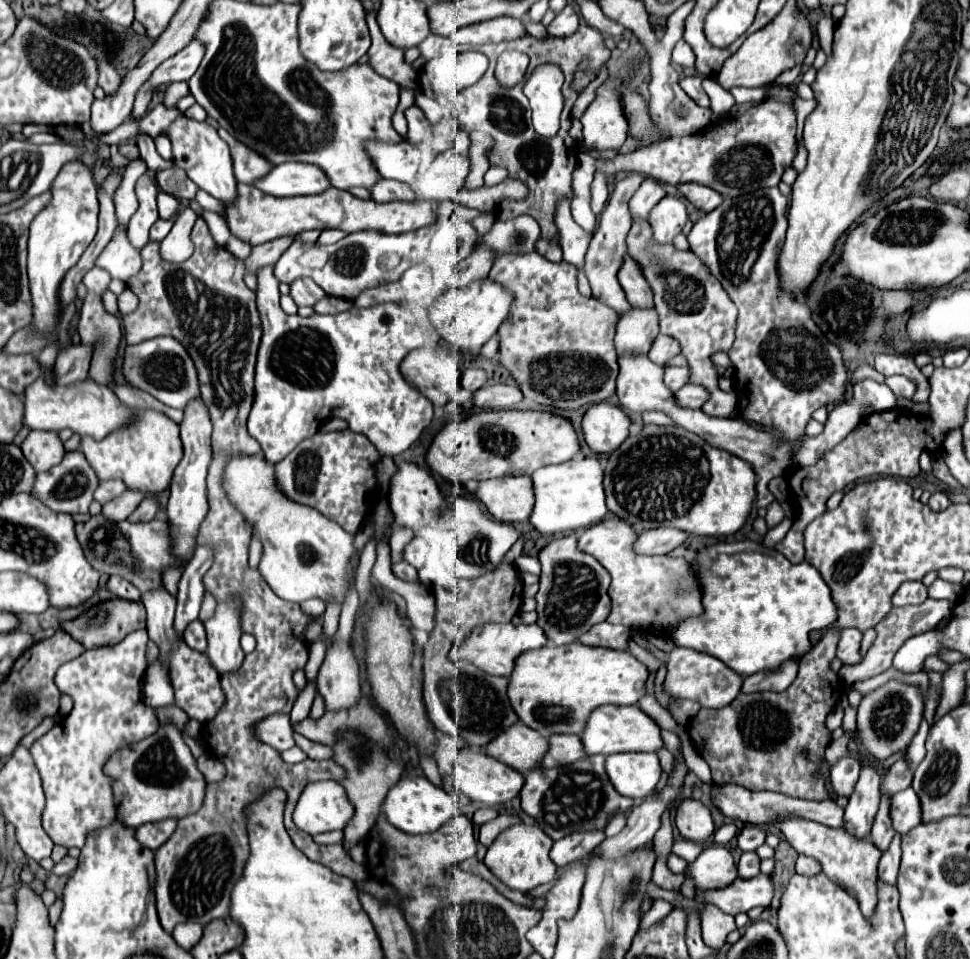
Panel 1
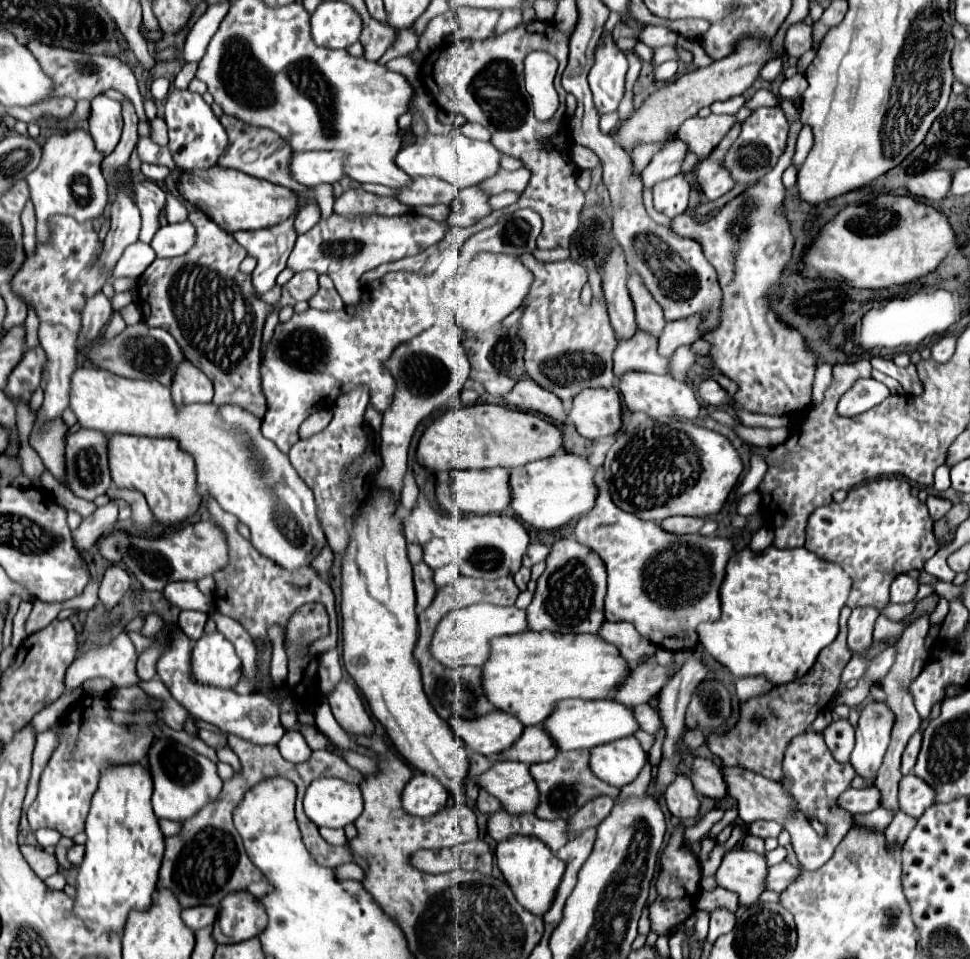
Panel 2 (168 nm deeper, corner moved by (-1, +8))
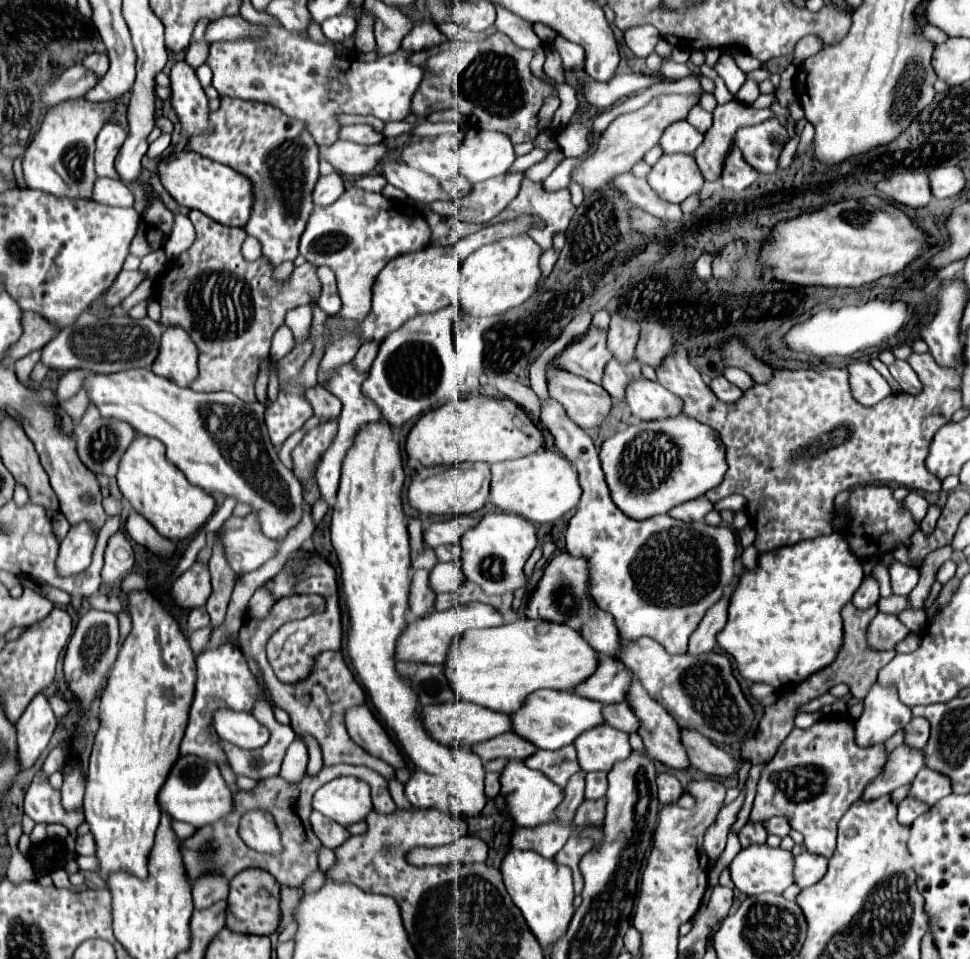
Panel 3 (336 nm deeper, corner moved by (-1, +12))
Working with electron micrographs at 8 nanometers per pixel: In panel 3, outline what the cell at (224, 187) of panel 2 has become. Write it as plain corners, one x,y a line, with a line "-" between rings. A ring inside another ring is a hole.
181,151
181,153
171,153
167,159
161,159
157,173
167,193
179,205
187,209
197,209
207,217
229,227
243,227
249,221
249,209
253,203
251,185
249,179
241,177
235,169
223,163
215,163
193,151

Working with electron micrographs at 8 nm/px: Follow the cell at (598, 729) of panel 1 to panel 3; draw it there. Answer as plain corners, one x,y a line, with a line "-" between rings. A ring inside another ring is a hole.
539,689
537,693
531,693
523,705
509,715
511,719
511,731
523,737
525,741
533,743
537,749
561,749
575,741
583,731
597,727
603,723
601,715
603,705
585,697
579,697
575,693
561,693
555,689

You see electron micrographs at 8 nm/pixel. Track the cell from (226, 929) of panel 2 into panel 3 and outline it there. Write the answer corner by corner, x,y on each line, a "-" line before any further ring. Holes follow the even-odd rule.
245,869
231,879
227,907
227,927
237,933
271,935
281,925
281,885
265,869

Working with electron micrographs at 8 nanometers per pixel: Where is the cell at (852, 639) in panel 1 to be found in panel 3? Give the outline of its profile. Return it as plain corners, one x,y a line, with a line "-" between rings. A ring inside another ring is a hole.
865,575
861,587
857,589
853,597
853,605
859,609
867,609
869,605
875,605
879,601
879,581
873,575

